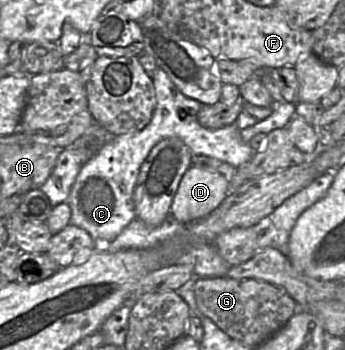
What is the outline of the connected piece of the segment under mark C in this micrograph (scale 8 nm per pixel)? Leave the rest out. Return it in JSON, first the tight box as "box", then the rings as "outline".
{"box":[64,66,255,244],"outline":[[[157,66],[151,79],[155,90],[156,105],[149,123],[140,131],[113,136],[97,154],[82,166],[71,188],[68,200],[64,202],[71,208],[70,223],[87,231],[95,244],[96,242],[112,241],[136,218],[133,193],[139,171],[151,149],[161,140],[170,137],[179,138],[193,155],[213,157],[235,168],[249,162],[255,154],[250,144],[243,141],[241,130],[235,123],[215,130],[202,127],[197,120],[197,113],[203,104],[184,96],[160,67]]]}

